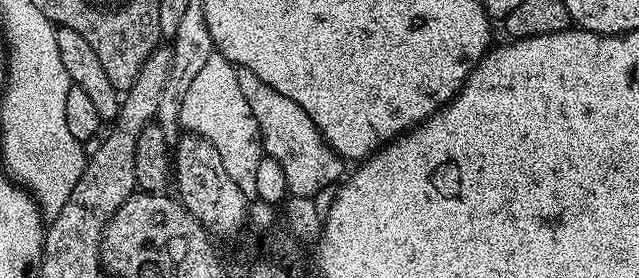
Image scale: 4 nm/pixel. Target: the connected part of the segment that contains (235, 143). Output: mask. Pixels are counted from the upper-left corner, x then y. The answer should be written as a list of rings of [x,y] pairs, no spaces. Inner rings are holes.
[[[214,51],[207,59],[207,63],[200,68],[199,75],[192,80],[191,87],[188,88],[187,95],[183,98],[182,110],[178,119],[180,128],[186,134],[207,139],[207,143],[211,143],[211,147],[215,147],[215,151],[219,151],[219,159],[223,159],[223,168],[226,169],[227,175],[231,175],[231,179],[235,179],[239,191],[243,191],[245,198],[253,199],[257,196],[255,174],[261,162],[263,150],[259,127],[255,123],[255,115],[251,115],[251,107],[247,104],[247,99],[239,87],[237,71],[238,66],[232,65],[225,56]]]

